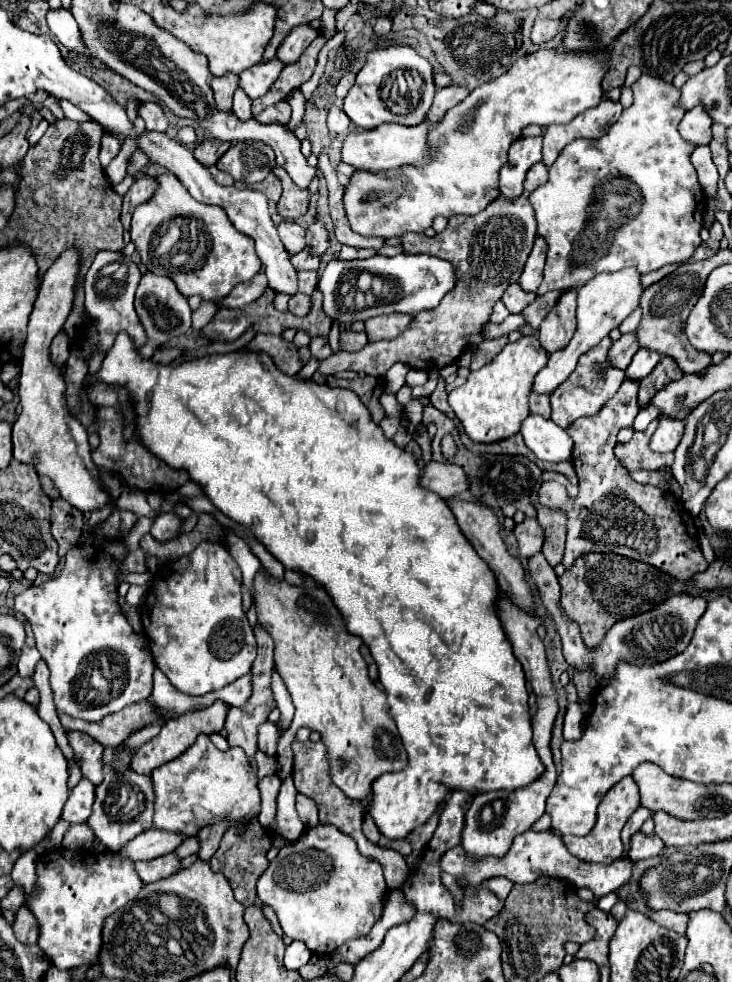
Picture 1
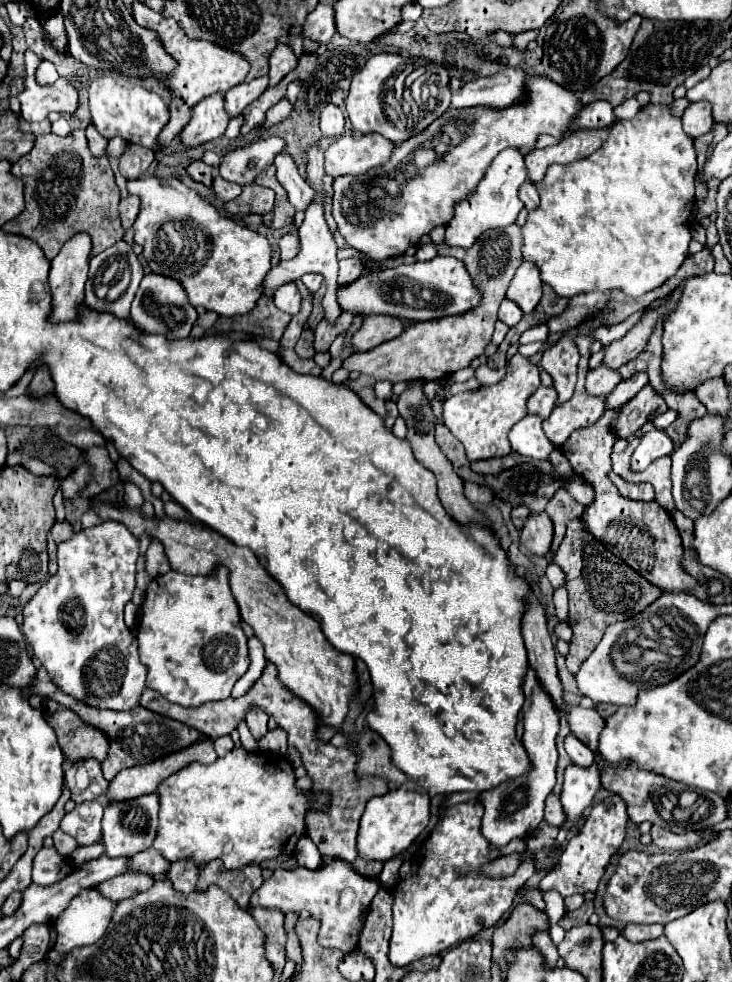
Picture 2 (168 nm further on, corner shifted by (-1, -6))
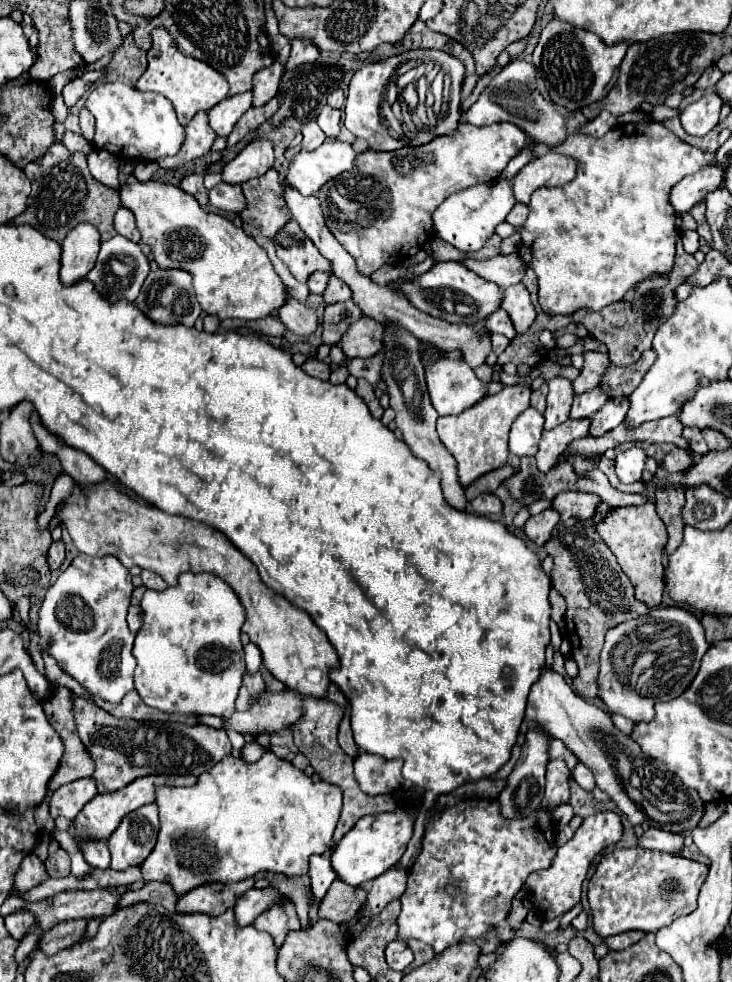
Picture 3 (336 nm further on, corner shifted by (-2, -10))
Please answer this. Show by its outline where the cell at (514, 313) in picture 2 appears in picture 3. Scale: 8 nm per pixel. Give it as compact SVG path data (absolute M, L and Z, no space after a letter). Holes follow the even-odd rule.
M498 310L498 312L494 312L488 320L486 320L486 330L490 332L490 334L502 334L502 336L506 336L506 338L514 338L516 336L516 332L514 332L514 326L510 324L510 318L506 316L506 312L504 310Z

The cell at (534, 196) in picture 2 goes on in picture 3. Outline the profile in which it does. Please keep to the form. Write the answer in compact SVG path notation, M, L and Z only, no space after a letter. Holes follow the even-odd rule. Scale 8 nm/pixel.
M514 204L514 208L506 216L506 222L512 224L514 228L520 228L526 222L526 216L528 216L528 206L526 204Z

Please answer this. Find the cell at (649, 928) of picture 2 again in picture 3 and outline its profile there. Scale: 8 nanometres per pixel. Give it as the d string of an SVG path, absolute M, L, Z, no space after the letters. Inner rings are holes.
M632 930L632 932L622 932L622 934L616 934L616 936L608 936L604 938L604 944L610 948L610 950L624 950L628 948L630 944L638 942L644 934L640 930Z

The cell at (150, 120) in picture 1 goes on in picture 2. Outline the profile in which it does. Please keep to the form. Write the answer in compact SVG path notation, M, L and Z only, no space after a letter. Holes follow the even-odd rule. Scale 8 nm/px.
M99 76L89 86L89 108L93 124L105 138L123 136L131 144L139 144L149 150L157 150L157 136L169 122L169 108L151 90L139 84L123 80L121 76Z

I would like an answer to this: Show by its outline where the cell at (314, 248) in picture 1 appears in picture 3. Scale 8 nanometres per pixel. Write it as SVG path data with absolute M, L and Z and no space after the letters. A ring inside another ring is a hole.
M316 122L304 124L302 126L302 136L304 136L304 140L302 140L304 150L316 150L326 138L326 134L320 130L320 126Z

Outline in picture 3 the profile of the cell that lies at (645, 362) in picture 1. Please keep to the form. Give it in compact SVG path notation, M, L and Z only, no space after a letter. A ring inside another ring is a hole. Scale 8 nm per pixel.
M608 400L590 422L590 436L604 436L614 430L626 414L626 400Z

